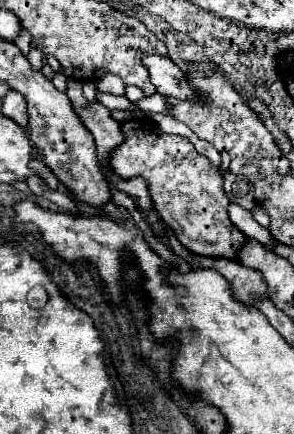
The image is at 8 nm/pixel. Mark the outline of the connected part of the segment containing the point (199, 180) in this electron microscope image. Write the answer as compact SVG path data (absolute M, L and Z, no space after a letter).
M148 117L124 121L122 133L126 139L110 153L110 171L120 179L146 179L154 209L160 219L172 227L184 247L200 255L226 255L228 259L234 259L246 237L228 219L230 199L224 193L222 173L204 155L198 155L186 137L158 131L154 121Z

